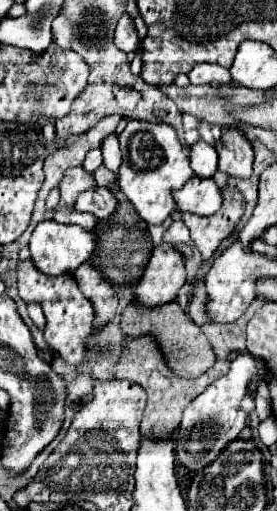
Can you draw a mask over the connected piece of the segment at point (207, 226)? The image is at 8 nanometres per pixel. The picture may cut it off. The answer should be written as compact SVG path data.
M225 184L221 192L223 192L223 206L213 216L201 218L183 214L183 222L189 228L191 240L201 252L203 260L209 260L217 252L219 244L231 236L231 232L235 230L245 212L245 198L241 196L241 192L237 192L229 184Z

